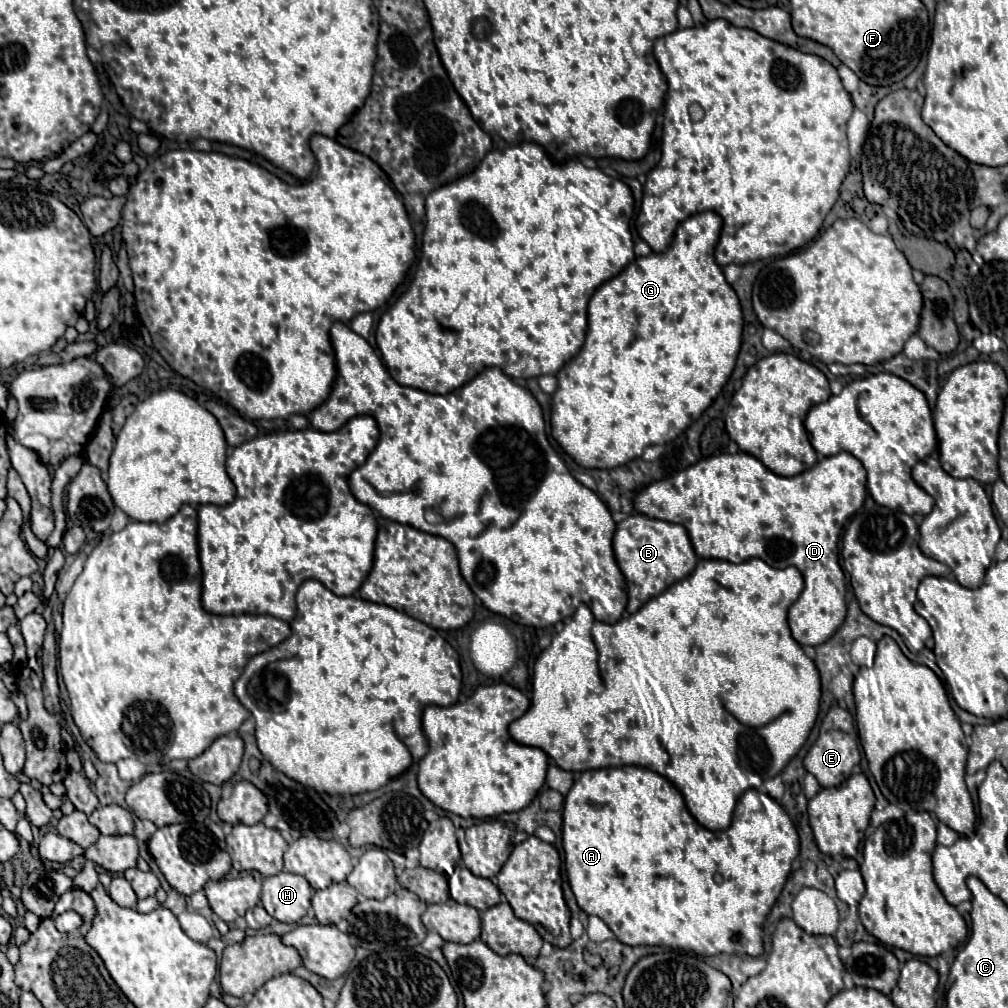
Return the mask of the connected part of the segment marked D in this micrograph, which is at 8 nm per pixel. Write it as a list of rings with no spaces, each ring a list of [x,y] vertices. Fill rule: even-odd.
[[[738,452],[710,456],[688,470],[646,486],[634,500],[638,512],[682,524],[700,558],[720,558],[728,562],[744,562],[748,558],[762,558],[774,568],[796,566],[806,582],[798,600],[788,610],[788,624],[792,636],[802,646],[818,646],[826,642],[844,622],[847,614],[846,581],[839,562],[840,534],[848,518],[864,504],[866,498],[866,470],[848,452],[822,458],[810,470],[798,476],[778,476],[768,470],[758,458]]]

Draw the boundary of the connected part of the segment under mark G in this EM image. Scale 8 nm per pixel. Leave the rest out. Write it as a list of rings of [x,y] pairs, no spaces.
[[[700,212],[684,220],[674,236],[672,246],[664,254],[650,254],[650,256],[640,256],[632,264],[628,264],[618,276],[612,280],[604,282],[594,296],[590,298],[588,304],[588,326],[586,332],[586,342],[580,350],[580,354],[570,360],[558,374],[558,390],[554,392],[554,408],[552,408],[552,436],[558,440],[558,444],[584,468],[616,468],[620,464],[626,464],[638,456],[642,456],[644,448],[650,444],[666,444],[674,440],[678,434],[682,434],[692,420],[696,420],[718,396],[726,380],[730,378],[734,364],[740,352],[740,342],[742,342],[742,310],[738,296],[734,288],[726,282],[722,268],[714,260],[714,246],[718,242],[722,230],[722,218],[716,212]]]

